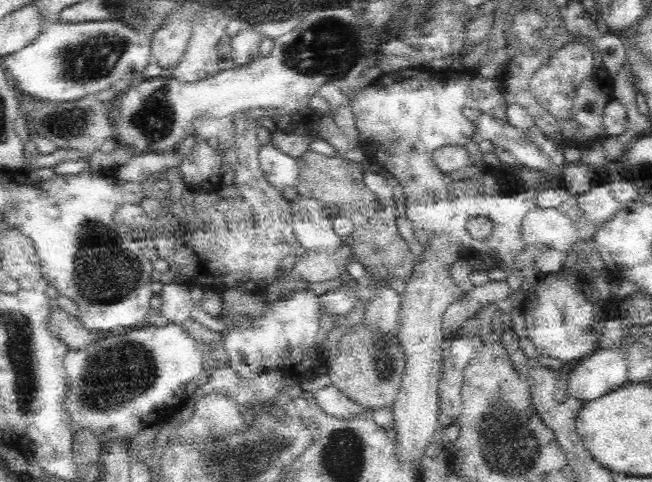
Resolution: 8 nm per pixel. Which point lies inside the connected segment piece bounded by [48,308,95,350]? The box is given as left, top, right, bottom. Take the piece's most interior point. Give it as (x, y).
(68, 328)

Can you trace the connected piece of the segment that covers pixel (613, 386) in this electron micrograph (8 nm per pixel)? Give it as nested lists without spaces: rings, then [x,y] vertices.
[[[598,348],[581,358],[568,375],[567,389],[583,403],[610,394],[628,383],[628,361],[621,348]]]

